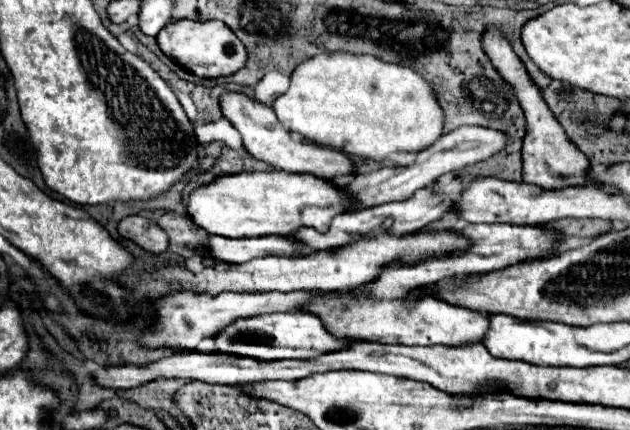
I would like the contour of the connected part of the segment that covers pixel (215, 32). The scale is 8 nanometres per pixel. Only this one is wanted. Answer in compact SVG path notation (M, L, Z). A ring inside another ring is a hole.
M192 19L172 21L164 29L160 29L156 41L166 57L174 59L180 67L188 69L200 79L228 77L238 69L242 69L242 65L246 63L244 45L220 21L192 21Z

